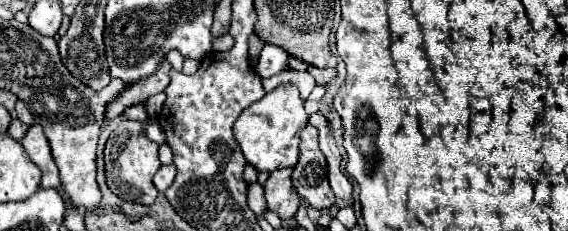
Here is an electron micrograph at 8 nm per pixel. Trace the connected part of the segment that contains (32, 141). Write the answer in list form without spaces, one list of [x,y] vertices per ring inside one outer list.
[[[33,124],[27,134],[21,140],[21,146],[29,154],[29,158],[39,166],[41,170],[41,188],[57,188],[61,192],[61,182],[59,182],[59,170],[53,162],[49,142],[41,130],[39,124]]]

